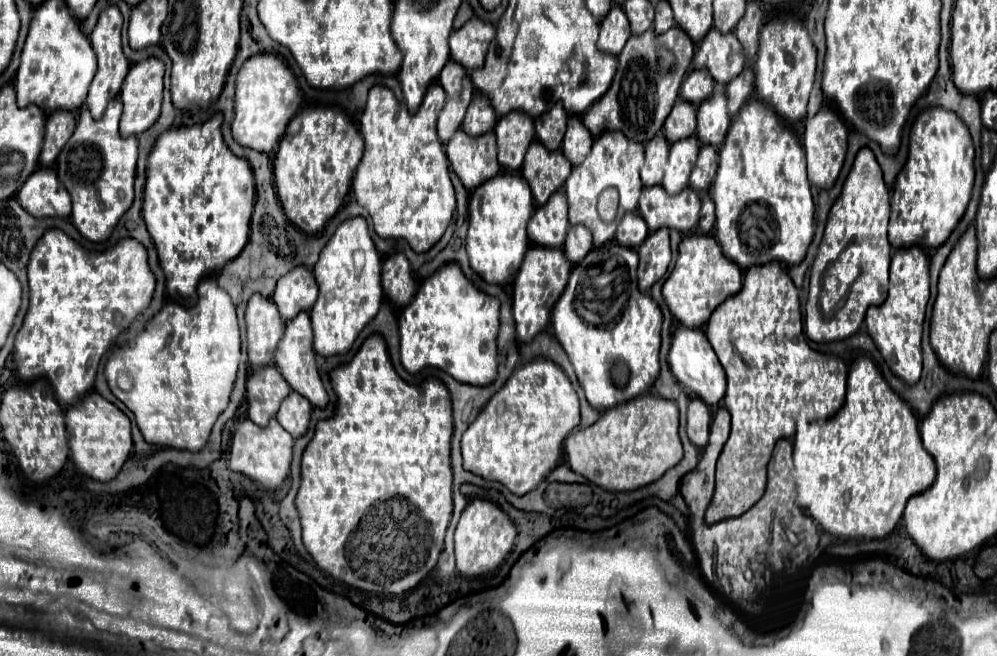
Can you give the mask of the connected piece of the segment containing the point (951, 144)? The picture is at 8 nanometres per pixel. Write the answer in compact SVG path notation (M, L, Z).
M939 107L923 111L911 127L909 159L891 195L889 243L895 249L941 247L967 211L973 179L973 141L965 123Z

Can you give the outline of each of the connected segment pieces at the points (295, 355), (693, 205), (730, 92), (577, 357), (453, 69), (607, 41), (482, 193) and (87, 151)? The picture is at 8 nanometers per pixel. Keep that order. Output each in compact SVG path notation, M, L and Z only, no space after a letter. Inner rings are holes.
M303 311L299 313L295 319L291 319L285 325L285 337L281 339L277 351L275 351L275 365L279 367L281 375L285 377L285 381L291 385L291 389L303 397L307 397L311 401L313 407L325 409L329 405L329 397L327 391L319 379L319 371L317 371L317 363L315 363L315 351L311 347L311 319L309 315Z
M657 185L643 189L639 197L639 213L647 221L651 233L667 227L687 235L697 227L699 211L701 199L699 193L691 187L683 189L677 195L667 195L665 189Z
M743 69L739 77L735 77L731 83L725 85L725 93L727 93L727 107L729 107L729 115L731 119L739 113L739 109L747 103L747 99L753 95L753 69Z
M609 243L609 245L593 249L581 263L577 263L573 267L567 289L553 307L553 315L551 315L553 335L559 341L559 345L563 347L563 351L567 353L573 369L585 389L587 401L597 411L603 411L603 409L607 411L611 407L617 407L619 401L627 403L629 399L635 399L635 397L647 393L659 375L659 347L661 347L663 315L661 315L659 307L655 305L655 301L647 293L641 293L637 289L637 275L635 275L637 263L639 263L637 251L633 251L629 247L621 247L619 243ZM583 359L625 361L631 369L629 385L625 389L615 389L613 383L607 379L607 367L615 361L583 361Z
M449 61L439 73L439 85L445 89L447 97L455 97L461 91L461 79L465 77L465 69L455 61Z
M613 5L609 15L599 23L599 41L597 41L597 45L605 53L619 55L629 37L631 37L629 21L627 21L623 9Z
M499 173L497 177L485 181L475 191L471 191L469 201L469 235L467 253L471 267L487 283L507 283L517 275L523 255L529 247L527 223L533 215L533 197L525 179L519 173Z
M113 99L107 105L107 111L99 121L91 117L87 107L81 107L81 117L75 129L75 135L67 141L55 171L59 181L69 191L73 199L71 221L79 233L89 241L105 241L123 213L133 203L133 181L135 181L135 163L137 163L137 137L123 139L119 133L119 119L123 113L121 99Z

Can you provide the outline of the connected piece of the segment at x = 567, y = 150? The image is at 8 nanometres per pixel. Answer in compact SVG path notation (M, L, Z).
M575 115L569 117L569 125L567 125L567 133L565 133L561 151L567 157L567 161L573 163L573 167L579 165L587 157L591 143L593 143L593 137L581 123L581 117L575 117Z

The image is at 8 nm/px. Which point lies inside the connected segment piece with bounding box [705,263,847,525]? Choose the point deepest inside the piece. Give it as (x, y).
(756, 334)

